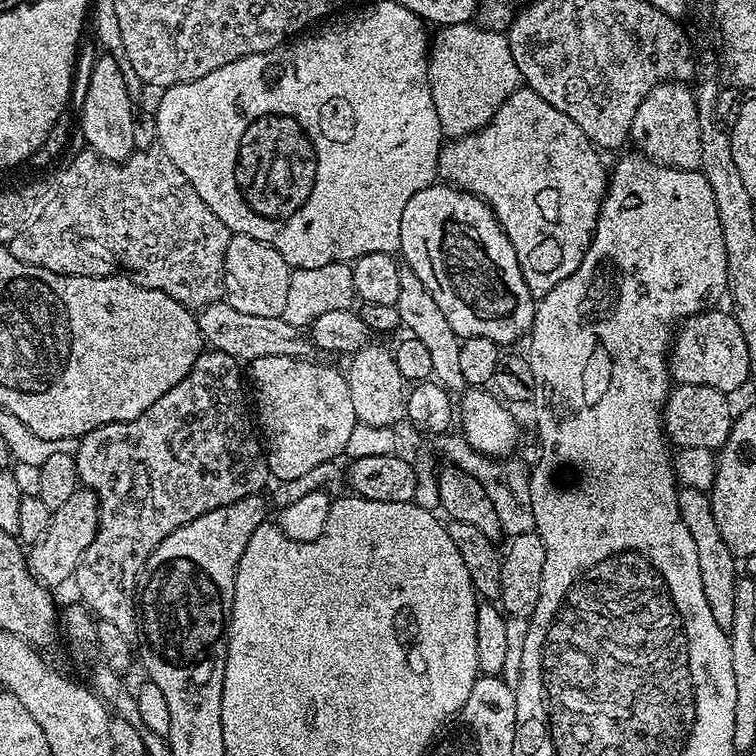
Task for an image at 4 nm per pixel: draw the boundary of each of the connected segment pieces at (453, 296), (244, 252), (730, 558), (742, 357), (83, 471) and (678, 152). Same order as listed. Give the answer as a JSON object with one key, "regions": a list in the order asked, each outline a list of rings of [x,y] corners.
{"regions":[[[[433,182],[429,188],[418,190],[402,210],[399,255],[430,290],[454,334],[507,340],[512,346],[519,336],[531,333],[536,300],[522,278],[510,238],[481,196],[447,182]]],[[[234,234],[224,259],[224,298],[242,314],[278,317],[284,315],[289,274],[292,269],[273,247],[248,235]]],[[[681,487],[678,508],[680,520],[686,522],[686,530],[690,530],[690,538],[694,538],[694,546],[698,550],[698,570],[702,570],[702,590],[706,590],[706,602],[710,602],[714,622],[718,622],[718,626],[728,630],[734,622],[734,598],[738,581],[737,557],[733,556],[730,546],[726,546],[726,542],[722,542],[718,522],[714,522],[712,497],[707,491]]],[[[709,310],[699,312],[696,316],[687,317],[675,329],[674,343],[670,348],[670,376],[676,384],[693,384],[694,386],[710,386],[714,390],[725,394],[733,394],[744,383],[750,380],[750,354],[746,346],[746,338],[742,334],[742,326],[738,326],[731,311],[716,312]]],[[[201,351],[190,374],[178,386],[166,390],[150,410],[133,420],[103,424],[79,437],[74,455],[80,483],[100,500],[100,529],[94,534],[94,542],[86,546],[82,562],[78,562],[74,585],[84,599],[83,607],[118,626],[130,642],[138,636],[138,585],[144,564],[156,547],[174,530],[194,522],[202,514],[263,493],[263,488],[269,487],[268,458],[249,401],[248,404],[244,401],[246,380],[240,377],[240,368],[241,361],[230,354]]],[[[666,80],[655,84],[646,94],[638,114],[634,114],[631,143],[637,144],[639,151],[649,160],[670,168],[681,168],[687,172],[699,169],[702,158],[702,138],[698,126],[698,106],[696,94],[687,83]]]]}

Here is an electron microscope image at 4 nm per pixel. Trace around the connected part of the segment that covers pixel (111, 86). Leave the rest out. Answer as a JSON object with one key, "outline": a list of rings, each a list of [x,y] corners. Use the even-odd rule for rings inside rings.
{"outline":[[[111,54],[97,55],[94,62],[94,74],[90,74],[90,87],[86,90],[86,102],[79,108],[80,127],[78,132],[83,136],[83,143],[91,151],[97,152],[104,160],[119,162],[132,155],[136,144],[136,116],[132,113],[134,94],[126,86],[125,69],[120,68],[121,61]]]}

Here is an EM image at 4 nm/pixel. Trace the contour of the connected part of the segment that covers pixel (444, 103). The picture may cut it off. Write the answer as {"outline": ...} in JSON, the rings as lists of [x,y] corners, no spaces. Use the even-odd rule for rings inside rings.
{"outline":[[[475,23],[450,24],[439,29],[430,44],[428,58],[428,81],[438,110],[438,122],[445,137],[468,136],[484,128],[494,118],[498,106],[510,98],[510,94],[521,87],[520,71],[510,52],[508,38],[504,32],[494,32],[490,28],[477,26]]]}

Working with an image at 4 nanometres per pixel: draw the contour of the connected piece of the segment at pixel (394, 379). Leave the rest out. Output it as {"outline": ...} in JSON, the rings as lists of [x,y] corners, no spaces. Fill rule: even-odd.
{"outline":[[[369,342],[363,348],[351,353],[352,360],[346,367],[348,385],[350,386],[350,398],[354,405],[354,414],[357,421],[365,428],[390,428],[399,425],[399,420],[403,421],[406,417],[406,402],[408,401],[409,381],[402,378],[402,373],[398,370],[398,362],[393,349],[383,348],[380,344]]]}

